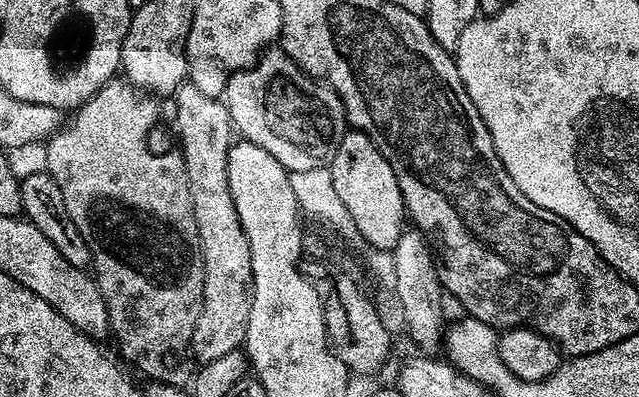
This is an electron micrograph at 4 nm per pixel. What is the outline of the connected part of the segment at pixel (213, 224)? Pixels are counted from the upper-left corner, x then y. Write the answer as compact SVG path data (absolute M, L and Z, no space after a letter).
M181 85L174 96L176 102L176 131L180 134L184 168L188 171L190 197L194 201L194 217L198 221L198 237L204 258L204 300L202 313L192 338L192 353L197 364L203 365L225 353L241 350L250 321L252 304L252 257L250 241L240 224L238 209L230 193L228 180L228 151L234 142L234 128L228 106L219 98L207 95L191 85Z

